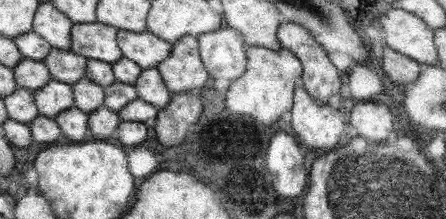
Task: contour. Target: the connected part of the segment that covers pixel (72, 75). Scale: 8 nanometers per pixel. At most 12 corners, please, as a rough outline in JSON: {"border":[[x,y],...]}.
{"border":[[52,48],[44,57],[51,79],[72,85],[87,58]]}

